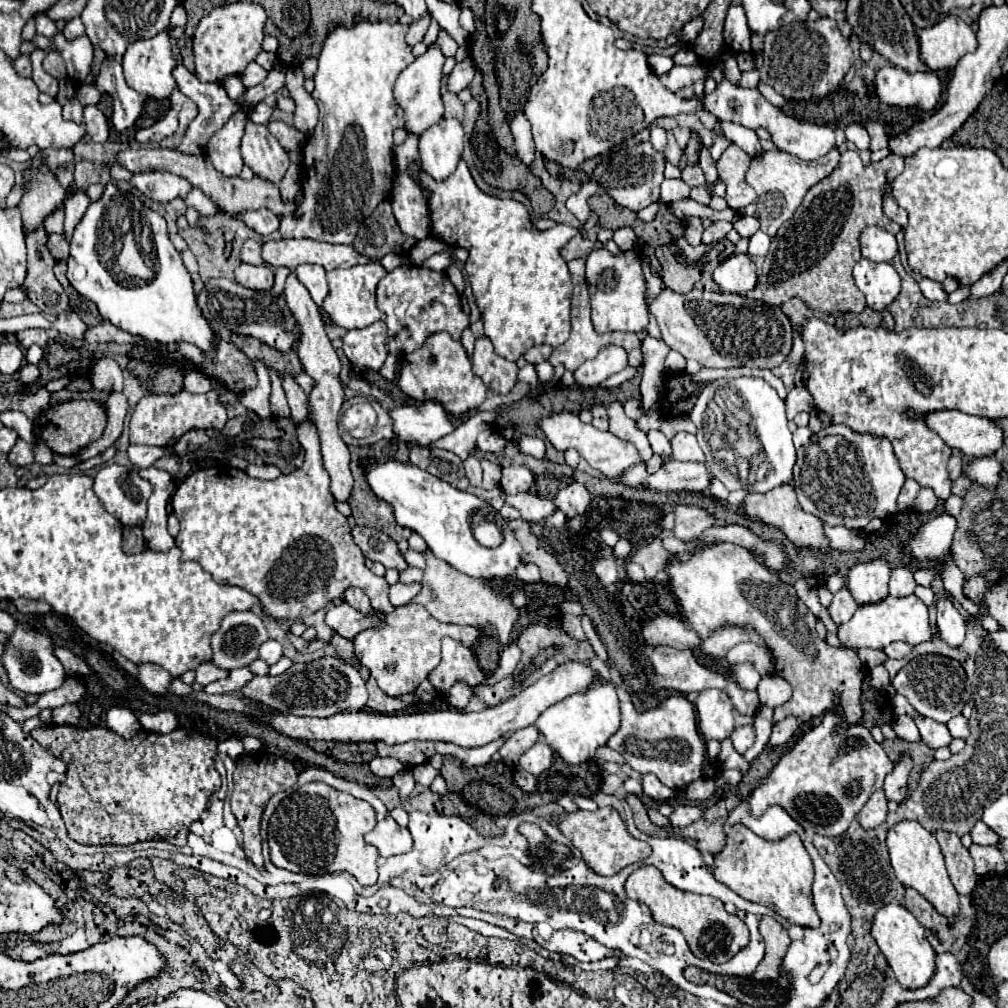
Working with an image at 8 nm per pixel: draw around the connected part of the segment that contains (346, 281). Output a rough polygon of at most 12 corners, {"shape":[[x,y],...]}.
{"shape":[[372,261],[334,269],[322,309],[342,329],[384,313],[376,287],[386,269]]}

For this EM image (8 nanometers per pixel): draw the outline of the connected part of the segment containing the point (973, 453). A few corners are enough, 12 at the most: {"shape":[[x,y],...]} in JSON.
{"shape":[[936,411],[932,431],[968,457],[1004,445],[1004,431],[990,419]]}

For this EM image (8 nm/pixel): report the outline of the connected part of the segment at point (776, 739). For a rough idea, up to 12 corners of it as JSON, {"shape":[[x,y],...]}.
{"shape":[[796,717],[774,725],[770,743],[784,745],[798,729]]}

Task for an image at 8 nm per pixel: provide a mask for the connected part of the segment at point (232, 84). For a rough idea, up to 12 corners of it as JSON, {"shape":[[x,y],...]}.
{"shape":[[228,75],[222,81],[232,99],[244,91],[238,75]]}

